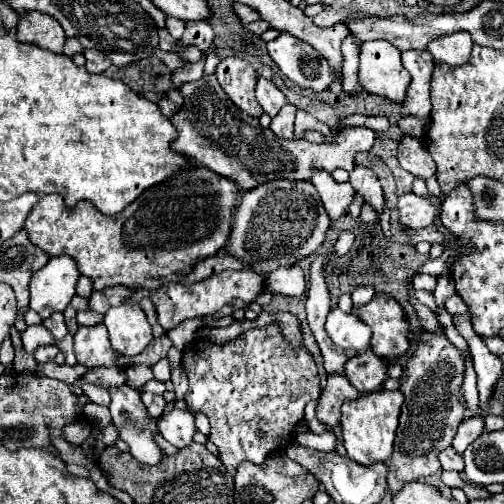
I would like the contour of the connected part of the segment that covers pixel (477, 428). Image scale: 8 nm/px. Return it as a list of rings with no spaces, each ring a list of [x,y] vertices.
[[[476,414],[468,420],[464,420],[460,426],[458,426],[458,434],[454,438],[454,448],[456,452],[464,452],[468,448],[468,444],[472,444],[480,434],[484,432],[484,416],[482,414]]]

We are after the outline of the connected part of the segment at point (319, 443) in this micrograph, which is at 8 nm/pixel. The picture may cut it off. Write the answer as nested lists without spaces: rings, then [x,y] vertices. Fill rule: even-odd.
[[[307,431],[299,435],[296,440],[305,447],[316,449],[324,452],[333,452],[336,447],[336,436],[327,432],[322,435],[314,434],[310,431]]]

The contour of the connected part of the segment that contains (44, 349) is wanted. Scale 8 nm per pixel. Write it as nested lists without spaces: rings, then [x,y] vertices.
[[[40,346],[36,352],[34,352],[34,360],[40,364],[40,362],[48,362],[48,360],[54,360],[54,356],[58,354],[58,348],[56,346]]]

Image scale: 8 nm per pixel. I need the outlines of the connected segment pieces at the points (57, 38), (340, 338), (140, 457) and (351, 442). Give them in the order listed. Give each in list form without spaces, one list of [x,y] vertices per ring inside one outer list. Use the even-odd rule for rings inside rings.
[[[30,10],[28,14],[20,16],[16,38],[24,44],[34,44],[56,54],[62,54],[66,42],[62,26],[52,16],[40,14],[36,10]]]
[[[334,308],[326,320],[326,332],[330,340],[340,348],[354,348],[364,352],[370,348],[370,328],[356,318],[356,314],[344,314]]]
[[[128,384],[108,388],[108,392],[112,396],[110,404],[112,422],[120,430],[120,438],[128,442],[130,454],[138,462],[148,462],[148,464],[160,462],[162,450],[154,442],[154,434],[158,432],[156,420],[148,418],[140,394]]]
[[[382,390],[376,394],[360,396],[358,400],[346,400],[342,404],[340,428],[342,428],[342,438],[348,450],[348,458],[356,460],[362,466],[370,466],[374,462],[384,462],[392,456],[402,402],[404,402],[404,394],[400,394],[398,390],[394,392]]]

